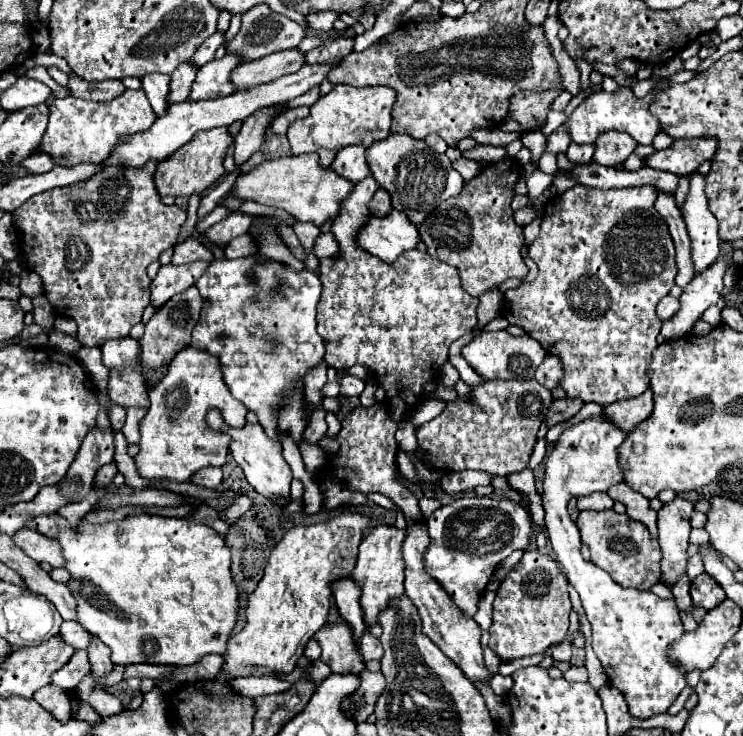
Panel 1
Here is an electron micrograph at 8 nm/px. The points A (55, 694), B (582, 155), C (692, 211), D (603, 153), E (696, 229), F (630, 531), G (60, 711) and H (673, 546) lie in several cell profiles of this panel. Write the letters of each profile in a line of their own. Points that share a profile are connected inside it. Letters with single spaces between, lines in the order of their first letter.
A G
B
C E
D
F
H

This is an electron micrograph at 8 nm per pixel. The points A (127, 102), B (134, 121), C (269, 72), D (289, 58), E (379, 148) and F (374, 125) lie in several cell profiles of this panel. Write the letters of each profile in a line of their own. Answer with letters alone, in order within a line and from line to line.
A B
C D
E
F

